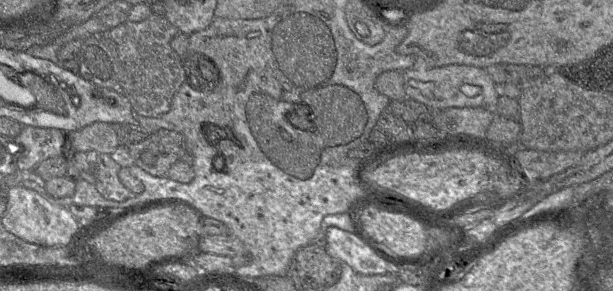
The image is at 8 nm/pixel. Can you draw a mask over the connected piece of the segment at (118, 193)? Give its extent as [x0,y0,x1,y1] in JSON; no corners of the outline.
[95,154,138,202]

